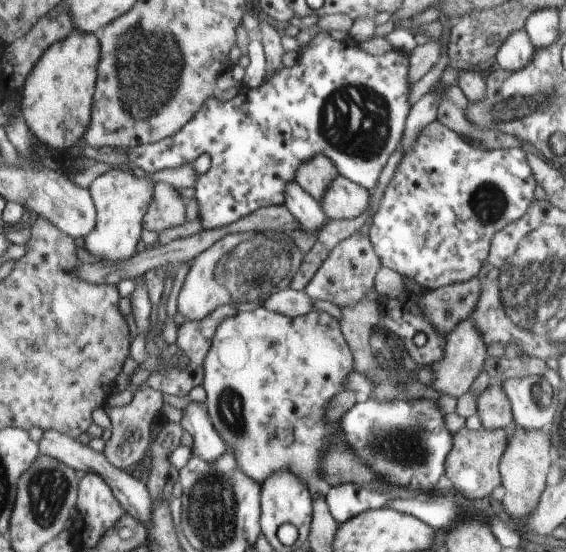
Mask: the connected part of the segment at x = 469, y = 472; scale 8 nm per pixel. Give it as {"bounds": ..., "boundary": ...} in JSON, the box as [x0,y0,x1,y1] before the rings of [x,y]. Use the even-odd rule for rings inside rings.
{"bounds":[446,426,508,498],"boundary":[[[465,426],[455,432],[456,445],[446,461],[447,477],[453,488],[465,498],[486,498],[500,484],[498,464],[501,464],[500,458],[507,449],[506,433],[508,429],[505,428],[471,430]]]}

